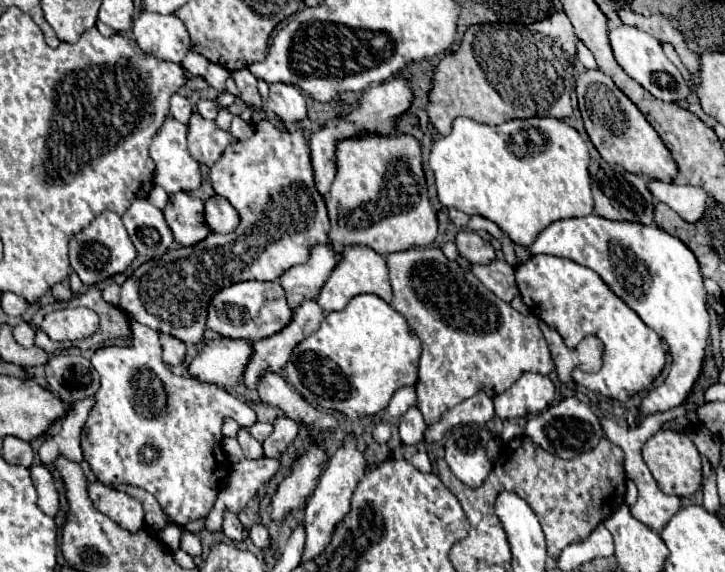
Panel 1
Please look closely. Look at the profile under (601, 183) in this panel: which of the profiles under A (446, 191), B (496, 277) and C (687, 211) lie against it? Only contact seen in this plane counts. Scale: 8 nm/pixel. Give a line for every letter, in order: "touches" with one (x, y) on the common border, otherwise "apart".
A: touches (591, 194)
B: apart
C: touches (649, 191)

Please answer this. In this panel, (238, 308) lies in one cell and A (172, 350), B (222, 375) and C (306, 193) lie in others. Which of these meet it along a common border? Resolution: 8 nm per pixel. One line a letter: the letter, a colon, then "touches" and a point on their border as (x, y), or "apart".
A: apart
B: touches (236, 337)
C: touches (229, 285)

